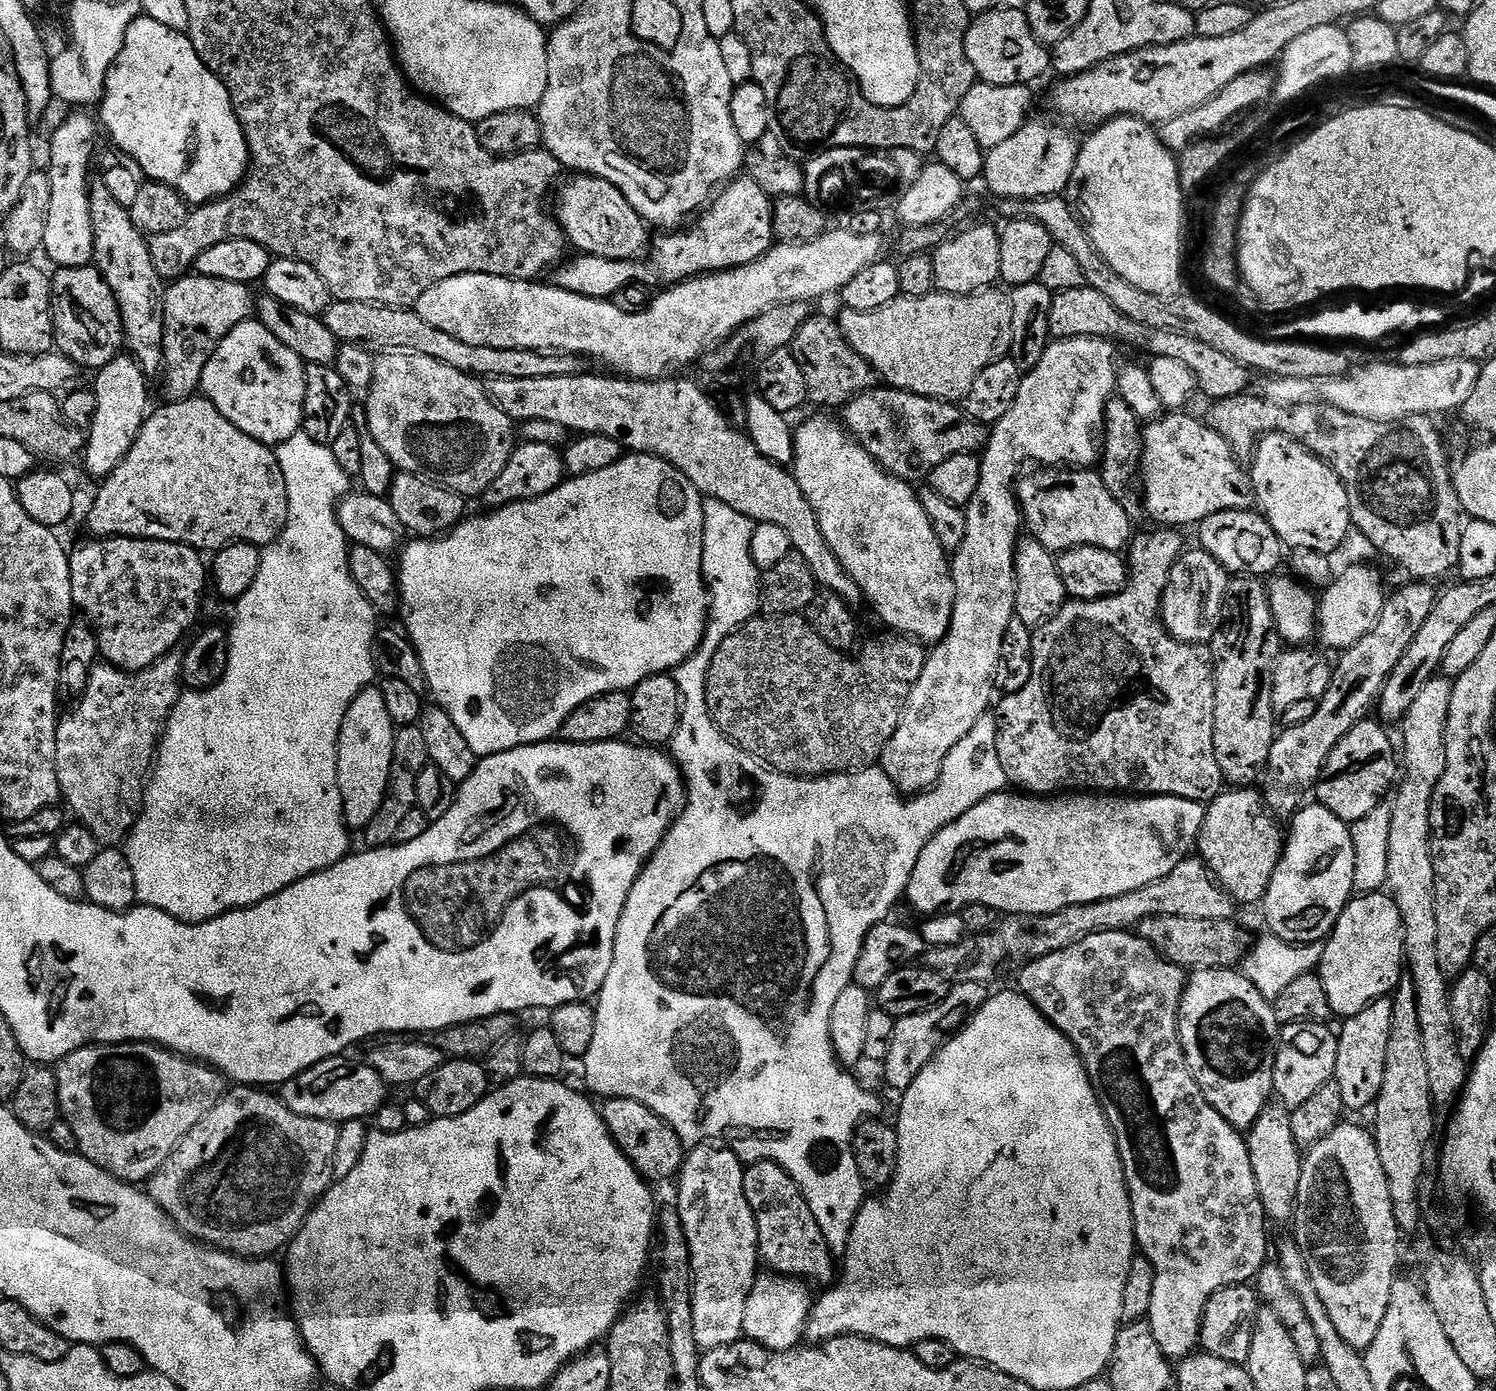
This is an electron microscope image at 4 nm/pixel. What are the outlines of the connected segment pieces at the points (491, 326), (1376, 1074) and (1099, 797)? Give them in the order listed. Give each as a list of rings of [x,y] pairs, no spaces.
[[[847,227],[829,230],[820,235],[819,240],[802,242],[801,244],[773,243],[772,248],[762,258],[745,264],[743,268],[730,268],[722,272],[713,272],[702,276],[694,276],[691,280],[681,280],[679,284],[665,287],[664,292],[655,297],[652,303],[638,314],[622,314],[611,299],[595,300],[582,294],[567,292],[551,283],[533,282],[531,280],[511,280],[490,274],[462,274],[454,278],[446,278],[414,305],[414,311],[430,326],[438,326],[438,330],[446,330],[446,334],[454,334],[454,338],[462,338],[462,342],[470,342],[470,346],[494,346],[502,350],[555,350],[560,354],[579,356],[589,361],[597,360],[605,364],[605,369],[634,380],[658,380],[669,375],[668,368],[676,368],[679,364],[696,361],[701,354],[717,347],[721,342],[740,331],[749,320],[760,313],[776,308],[779,304],[803,304],[820,300],[823,296],[839,293],[840,289],[854,278],[866,266],[881,259],[884,244],[877,234],[854,234]]]
[[[1385,998],[1367,1004],[1358,1014],[1347,1017],[1338,1028],[1338,1062],[1334,1082],[1342,1090],[1342,1102],[1345,1109],[1360,1112],[1363,1108],[1371,1109],[1382,1090],[1382,1074],[1386,1074],[1386,1045],[1390,1043],[1390,1018],[1394,1018],[1391,999]]]
[[[1011,791],[996,792],[993,796],[987,796],[982,802],[978,802],[978,806],[974,806],[974,810],[966,810],[966,814],[962,814],[962,818],[958,818],[954,822],[950,822],[938,834],[934,834],[934,838],[930,838],[930,842],[922,850],[922,854],[918,858],[918,866],[914,866],[914,874],[910,874],[910,882],[908,883],[908,891],[906,900],[912,903],[912,908],[916,912],[921,912],[921,917],[943,916],[945,914],[960,914],[971,904],[982,903],[984,906],[993,907],[999,914],[1011,914],[1013,916],[1049,916],[1058,910],[1062,910],[1066,906],[1078,906],[1086,902],[1102,902],[1106,898],[1118,898],[1118,894],[1130,894],[1130,890],[1138,890],[1142,886],[1146,886],[1150,882],[1158,882],[1158,878],[1166,878],[1166,874],[1170,874],[1170,870],[1174,870],[1174,866],[1178,866],[1178,862],[1189,859],[1188,852],[1197,847],[1200,831],[1202,830],[1202,822],[1204,821],[1205,805],[1200,804],[1196,800],[1187,800],[1186,798],[1178,798],[1177,796],[1141,796],[1139,794],[1053,794],[1051,796],[1037,796],[1035,794],[1016,794],[1020,796],[1011,796]]]

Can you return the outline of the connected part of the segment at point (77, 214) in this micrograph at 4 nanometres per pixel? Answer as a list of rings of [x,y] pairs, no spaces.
[[[76,116],[56,128],[52,145],[48,148],[46,171],[50,180],[50,212],[46,221],[46,236],[43,254],[53,260],[53,265],[62,268],[82,268],[93,263],[92,247],[94,230],[88,213],[88,167],[92,164],[92,148],[80,141],[80,120]]]

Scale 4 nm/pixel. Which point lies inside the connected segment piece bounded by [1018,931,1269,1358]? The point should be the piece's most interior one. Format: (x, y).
(1199, 1220)

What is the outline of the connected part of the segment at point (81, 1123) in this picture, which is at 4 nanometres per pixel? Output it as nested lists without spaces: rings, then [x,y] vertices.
[[[87,1044],[59,1061],[54,1071],[60,1114],[78,1138],[80,1155],[117,1180],[135,1185],[151,1180],[162,1162],[170,1158],[178,1142],[182,1142],[182,1138],[186,1138],[186,1134],[190,1134],[190,1130],[214,1110],[226,1091],[225,1077],[216,1069],[161,1048],[159,1044]]]

